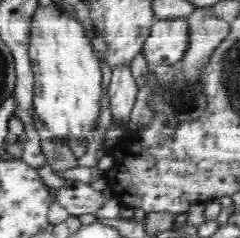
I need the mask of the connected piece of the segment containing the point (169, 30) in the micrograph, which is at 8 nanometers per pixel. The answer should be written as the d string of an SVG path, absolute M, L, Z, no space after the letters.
M177 17L156 20L142 50L147 62L158 65L160 62L174 63L182 61L192 44L192 29L193 24L190 24L188 18Z

